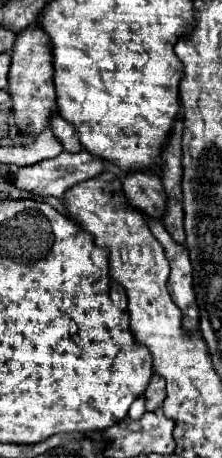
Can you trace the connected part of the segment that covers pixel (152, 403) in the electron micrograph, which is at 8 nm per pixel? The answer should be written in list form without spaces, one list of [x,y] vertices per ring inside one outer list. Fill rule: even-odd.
[[[153,374],[147,390],[145,390],[145,398],[147,398],[147,410],[153,412],[157,408],[161,408],[163,400],[165,400],[165,378],[159,374]]]

